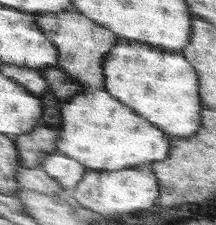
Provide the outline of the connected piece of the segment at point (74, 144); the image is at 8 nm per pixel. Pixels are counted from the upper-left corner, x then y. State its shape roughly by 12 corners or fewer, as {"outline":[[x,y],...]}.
{"outline":[[108,90],[64,102],[58,151],[90,170],[170,158],[172,134]]}

